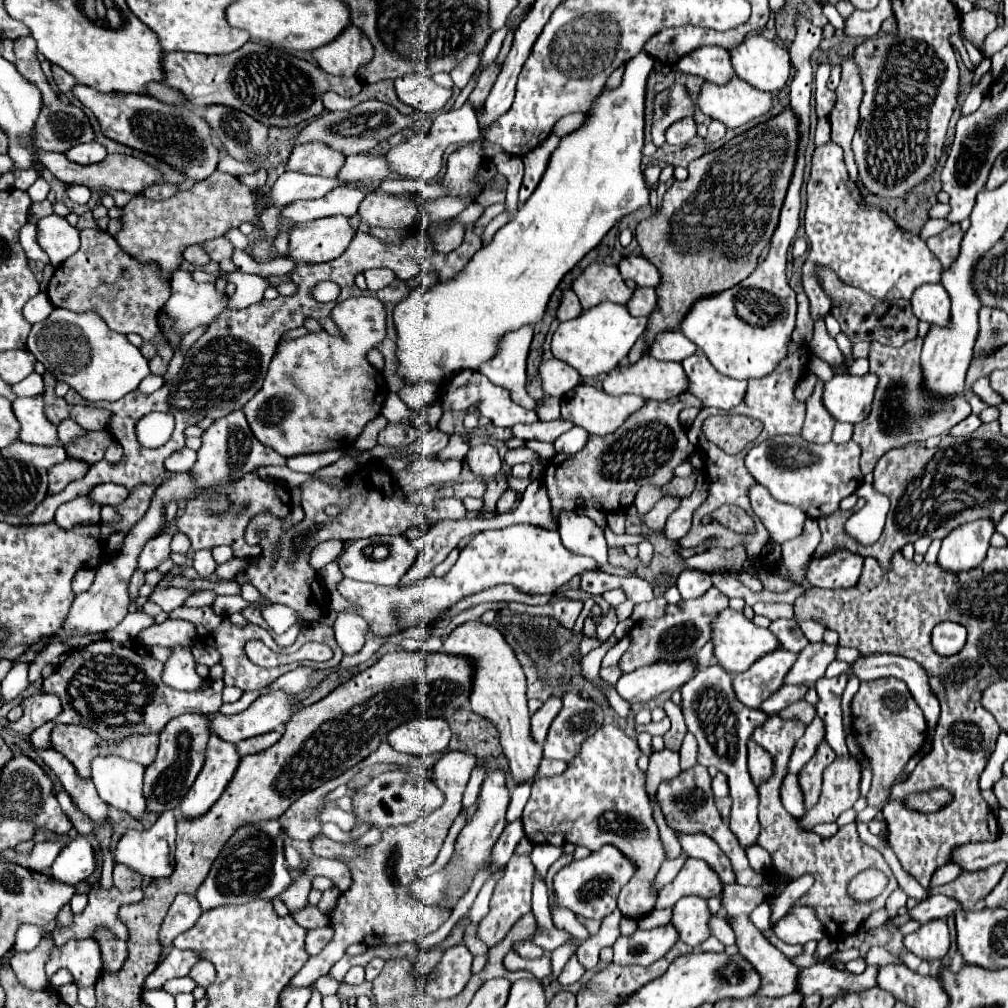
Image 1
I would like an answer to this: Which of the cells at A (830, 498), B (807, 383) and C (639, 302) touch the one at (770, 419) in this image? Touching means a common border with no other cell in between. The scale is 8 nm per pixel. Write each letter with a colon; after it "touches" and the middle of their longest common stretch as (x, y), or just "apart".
A: touches (777, 435)
B: touches (794, 389)
C: apart

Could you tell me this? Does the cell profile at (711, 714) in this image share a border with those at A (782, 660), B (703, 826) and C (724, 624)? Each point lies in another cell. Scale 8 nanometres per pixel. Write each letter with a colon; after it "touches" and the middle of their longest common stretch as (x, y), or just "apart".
A: touches (742, 702)
B: touches (735, 836)
C: touches (724, 667)

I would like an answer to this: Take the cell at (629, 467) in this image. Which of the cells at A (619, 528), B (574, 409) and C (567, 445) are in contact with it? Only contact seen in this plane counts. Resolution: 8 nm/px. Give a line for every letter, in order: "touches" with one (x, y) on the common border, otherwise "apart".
A: touches (616, 510)
B: touches (622, 423)
C: touches (577, 452)

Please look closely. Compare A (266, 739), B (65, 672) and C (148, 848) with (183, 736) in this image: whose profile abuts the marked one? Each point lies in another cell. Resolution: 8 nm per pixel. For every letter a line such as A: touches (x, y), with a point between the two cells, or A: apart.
A: apart
B: touches (178, 716)
C: touches (168, 810)

